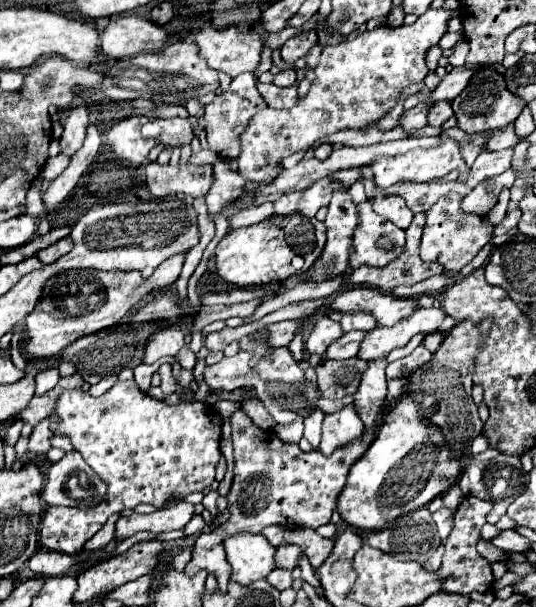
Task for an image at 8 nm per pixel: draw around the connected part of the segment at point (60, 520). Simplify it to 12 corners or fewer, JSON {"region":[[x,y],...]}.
{"region":[[117,382],[65,390],[55,434],[107,482],[51,506],[41,544],[77,554],[107,518],[203,492],[221,414]]}

